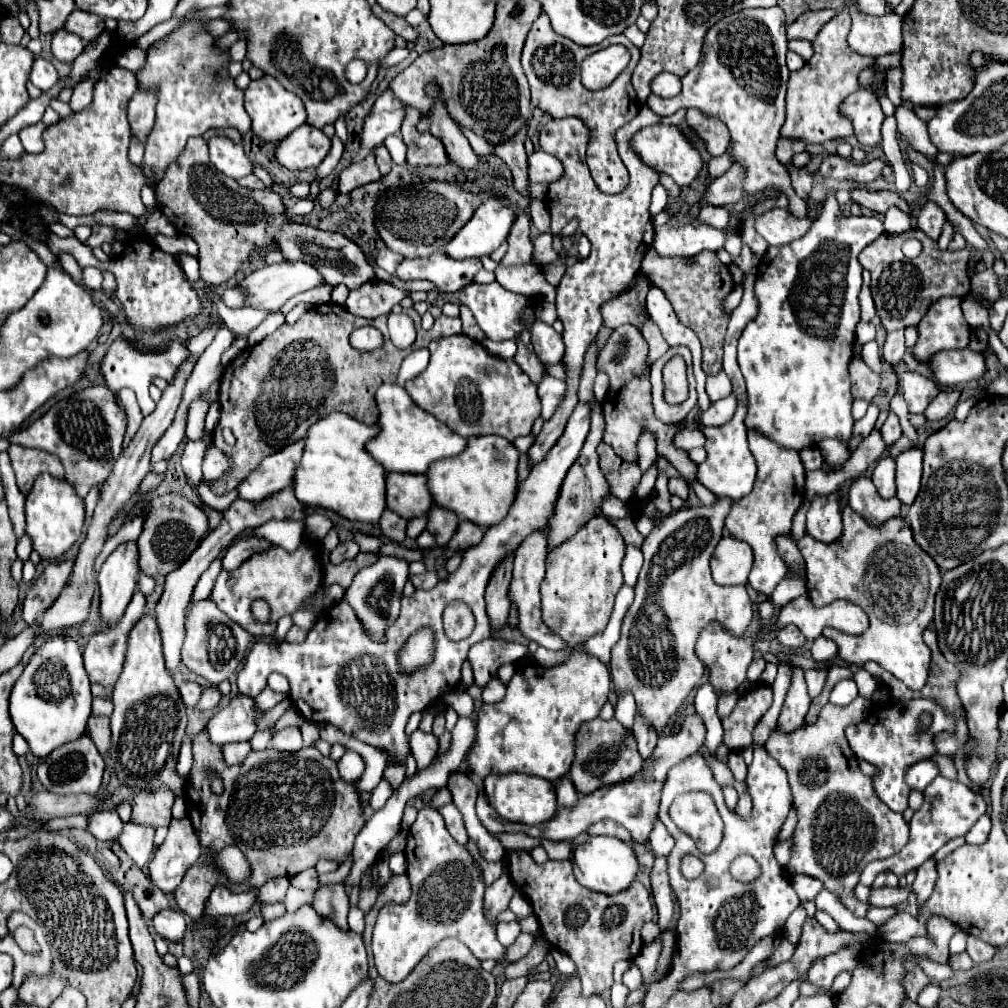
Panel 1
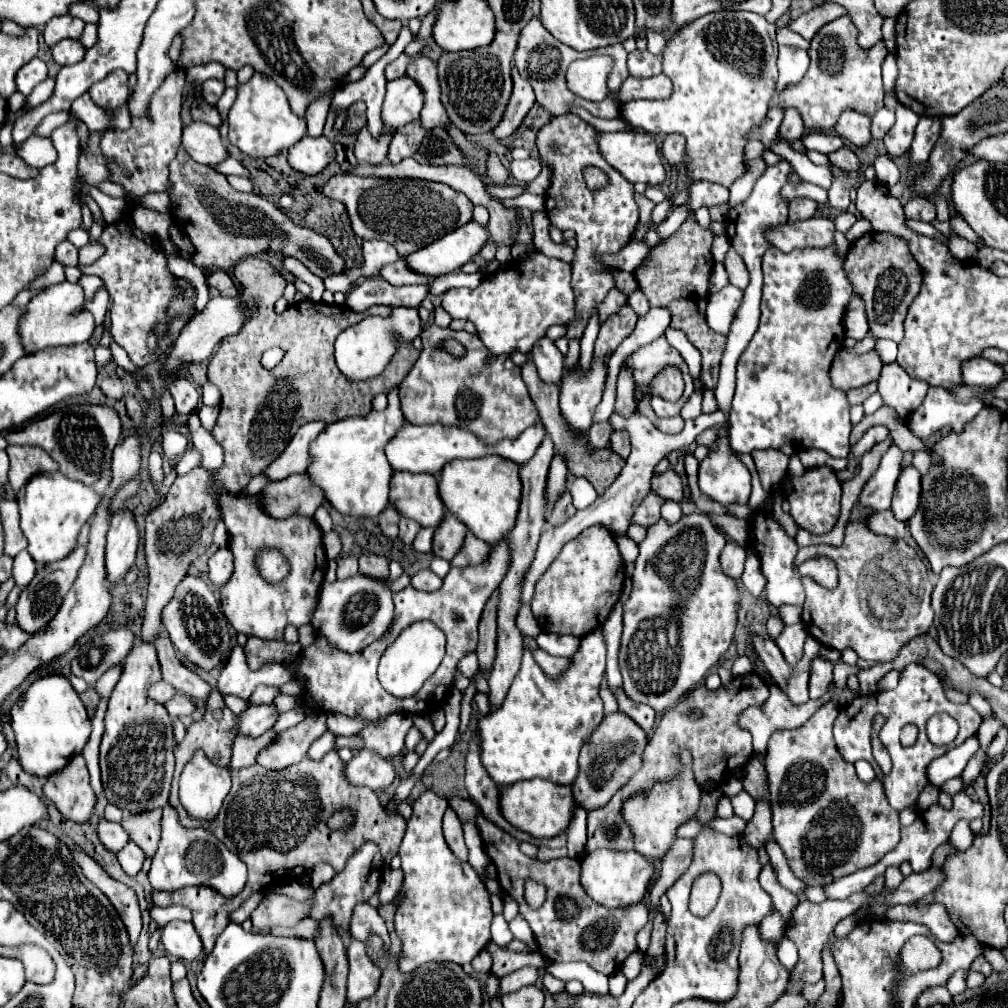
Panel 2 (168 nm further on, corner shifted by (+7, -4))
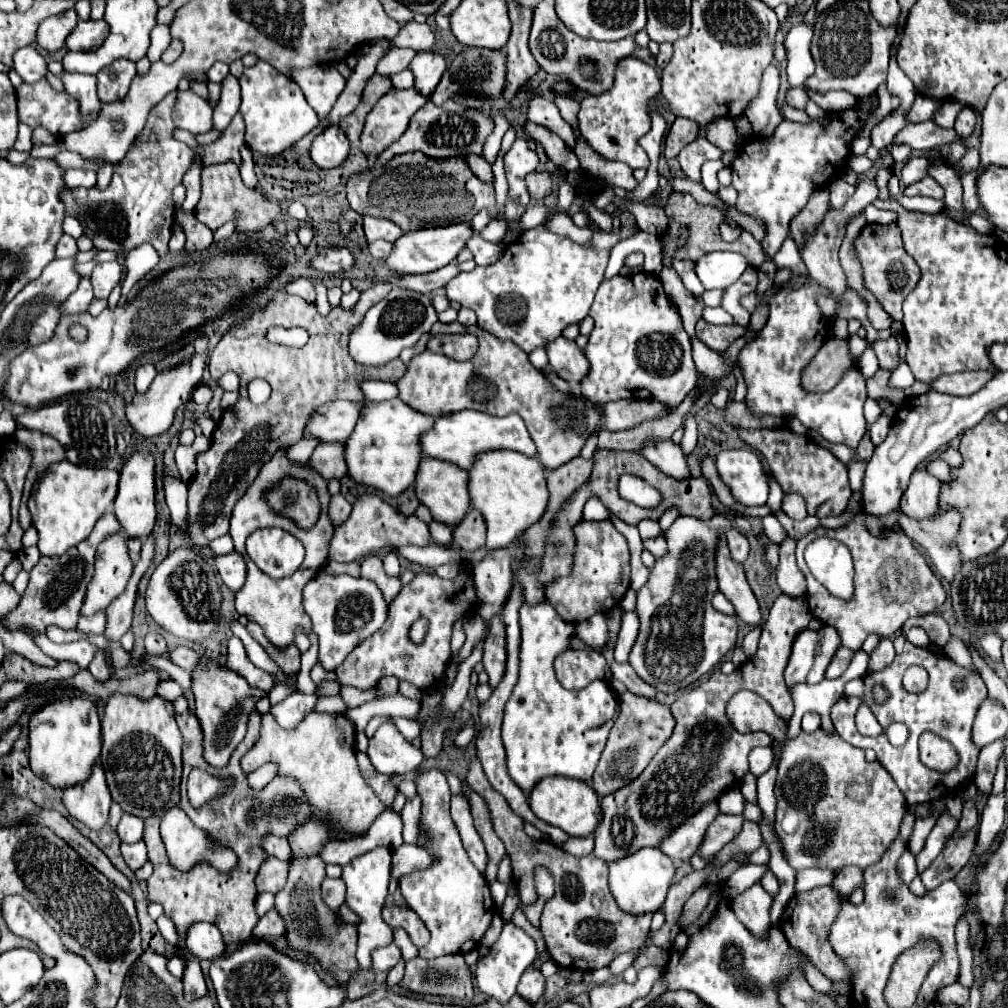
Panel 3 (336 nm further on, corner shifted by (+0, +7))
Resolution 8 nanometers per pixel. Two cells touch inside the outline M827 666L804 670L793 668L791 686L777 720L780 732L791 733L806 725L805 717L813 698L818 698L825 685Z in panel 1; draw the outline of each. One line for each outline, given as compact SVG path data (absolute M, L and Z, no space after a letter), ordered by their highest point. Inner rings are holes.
M821 665L816 669L804 670L804 679L811 699L818 698L825 685L827 666Z
M795 666L791 686L777 720L776 727L779 731L791 733L796 728L806 725L805 717L811 702L812 699L809 697L804 679L804 671L802 668Z

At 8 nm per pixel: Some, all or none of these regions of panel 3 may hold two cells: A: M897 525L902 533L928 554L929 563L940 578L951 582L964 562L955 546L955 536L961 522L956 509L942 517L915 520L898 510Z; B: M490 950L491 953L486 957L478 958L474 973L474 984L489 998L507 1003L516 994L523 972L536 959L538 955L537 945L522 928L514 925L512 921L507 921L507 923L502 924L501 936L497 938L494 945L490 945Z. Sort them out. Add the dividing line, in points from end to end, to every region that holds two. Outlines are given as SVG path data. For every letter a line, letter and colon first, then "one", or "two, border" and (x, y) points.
A: one
B: one

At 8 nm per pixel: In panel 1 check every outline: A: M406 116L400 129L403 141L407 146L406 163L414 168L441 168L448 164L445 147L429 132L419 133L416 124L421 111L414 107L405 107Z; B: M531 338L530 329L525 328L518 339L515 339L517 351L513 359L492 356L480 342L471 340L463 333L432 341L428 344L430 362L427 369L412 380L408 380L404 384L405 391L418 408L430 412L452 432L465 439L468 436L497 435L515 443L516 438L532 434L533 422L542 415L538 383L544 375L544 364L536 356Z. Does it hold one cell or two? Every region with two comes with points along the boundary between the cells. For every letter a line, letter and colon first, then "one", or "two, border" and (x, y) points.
A: one
B: two, border (514, 359), (526, 373), (537, 385)

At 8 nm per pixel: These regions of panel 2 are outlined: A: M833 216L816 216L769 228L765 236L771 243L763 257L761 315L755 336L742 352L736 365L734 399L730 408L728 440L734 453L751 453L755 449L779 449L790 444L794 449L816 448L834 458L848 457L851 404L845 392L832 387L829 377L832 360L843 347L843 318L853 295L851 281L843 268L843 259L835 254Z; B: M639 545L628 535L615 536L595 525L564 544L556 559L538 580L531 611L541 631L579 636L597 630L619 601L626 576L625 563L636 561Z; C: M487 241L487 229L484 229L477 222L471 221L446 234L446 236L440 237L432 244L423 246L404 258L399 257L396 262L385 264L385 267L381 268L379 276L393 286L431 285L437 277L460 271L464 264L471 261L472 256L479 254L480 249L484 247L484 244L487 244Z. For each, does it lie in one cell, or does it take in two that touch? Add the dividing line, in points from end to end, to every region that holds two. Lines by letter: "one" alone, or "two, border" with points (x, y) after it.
A: two, border (832, 245), (822, 248), (797, 248), (786, 252), (776, 247), (771, 247)
B: two, border (613, 535), (612, 537), (617, 544), (619, 554), (625, 562)
C: two, border (403, 258), (410, 269), (434, 279)

